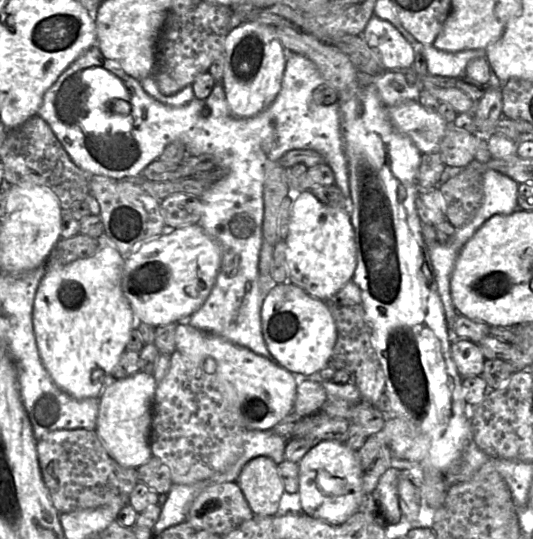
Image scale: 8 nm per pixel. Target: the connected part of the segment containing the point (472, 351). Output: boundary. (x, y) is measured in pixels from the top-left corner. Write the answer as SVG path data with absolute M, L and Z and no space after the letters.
M454 338L451 345L451 356L462 377L481 376L486 358L477 343Z

